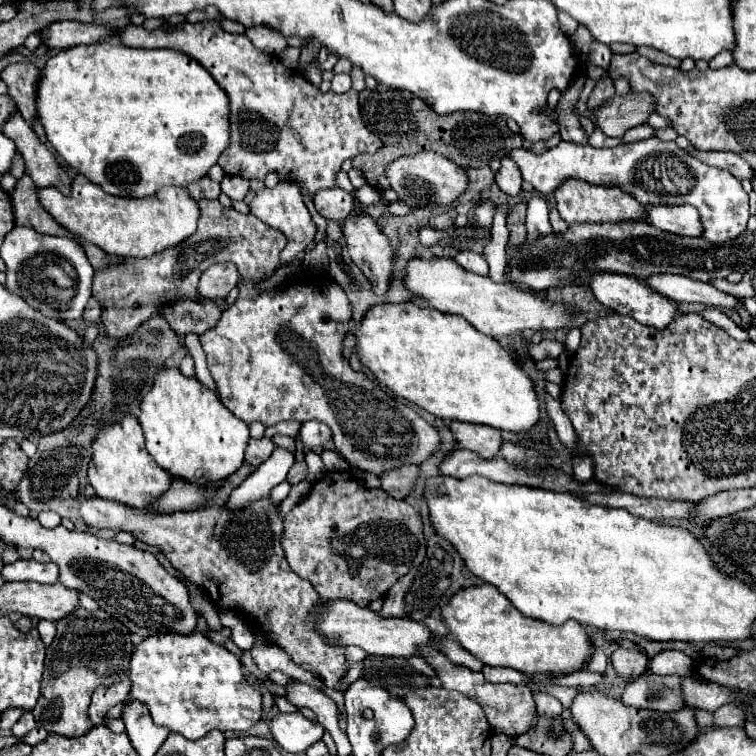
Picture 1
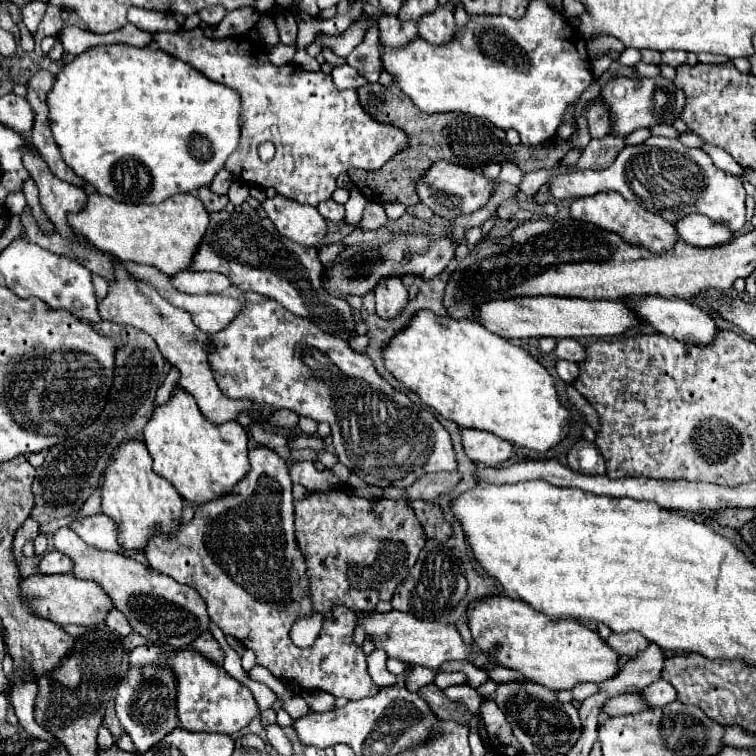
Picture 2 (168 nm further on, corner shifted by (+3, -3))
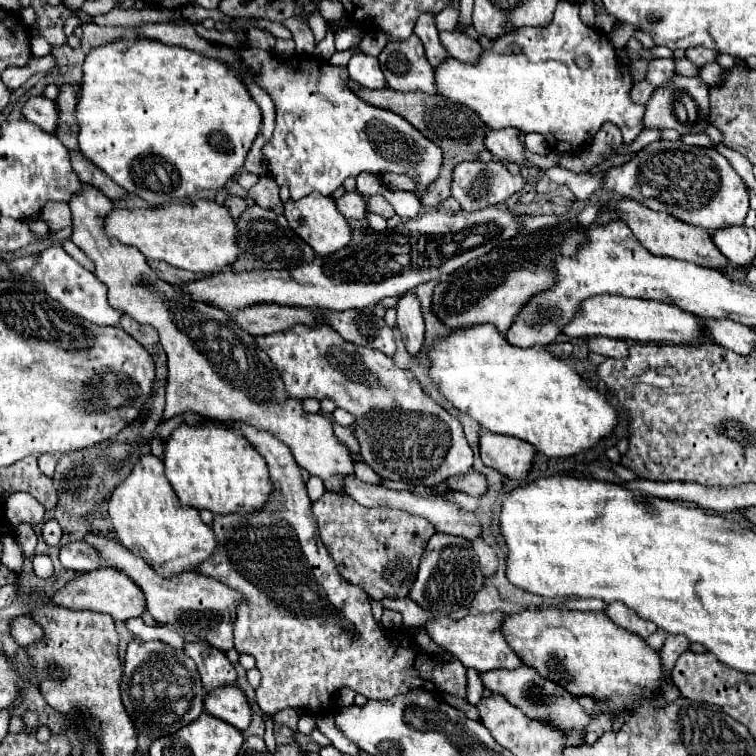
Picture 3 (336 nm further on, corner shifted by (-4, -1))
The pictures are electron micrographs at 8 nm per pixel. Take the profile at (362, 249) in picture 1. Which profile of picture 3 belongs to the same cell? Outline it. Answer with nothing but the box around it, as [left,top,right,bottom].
[398,295,424,355]

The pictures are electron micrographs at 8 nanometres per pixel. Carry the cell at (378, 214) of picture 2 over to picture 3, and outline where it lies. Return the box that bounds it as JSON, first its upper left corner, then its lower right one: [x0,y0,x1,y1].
[368,195,396,219]

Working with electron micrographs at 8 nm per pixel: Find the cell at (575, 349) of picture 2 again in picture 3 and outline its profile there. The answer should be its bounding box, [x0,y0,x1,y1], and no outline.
[588,337,630,359]

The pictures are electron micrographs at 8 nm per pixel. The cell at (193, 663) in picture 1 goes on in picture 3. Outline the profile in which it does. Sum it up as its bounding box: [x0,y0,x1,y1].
[204,685,252,731]

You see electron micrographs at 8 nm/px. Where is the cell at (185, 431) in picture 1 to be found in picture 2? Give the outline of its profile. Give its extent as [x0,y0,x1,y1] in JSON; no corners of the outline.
[143,389,249,503]

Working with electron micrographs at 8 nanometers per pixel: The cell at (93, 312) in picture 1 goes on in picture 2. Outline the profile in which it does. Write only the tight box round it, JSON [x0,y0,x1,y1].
[93,275,109,301]

